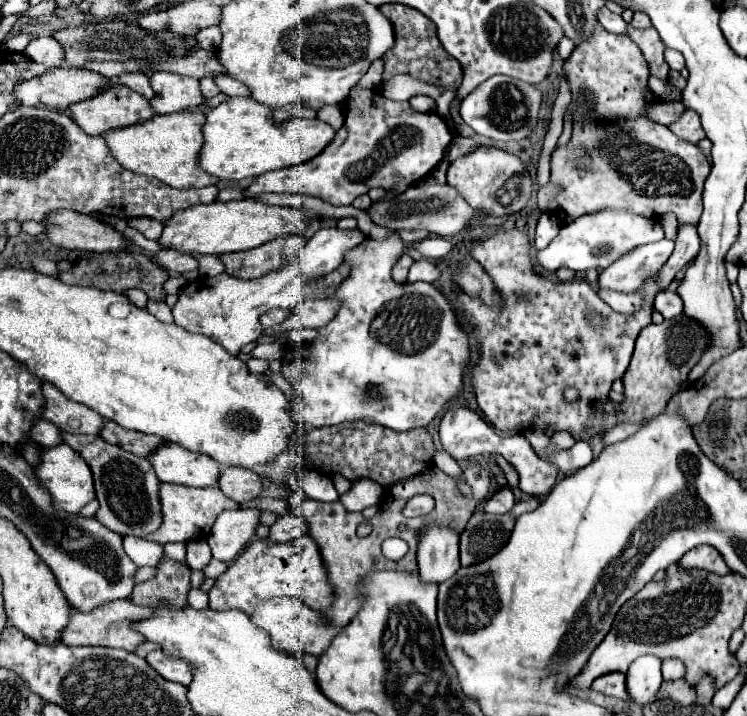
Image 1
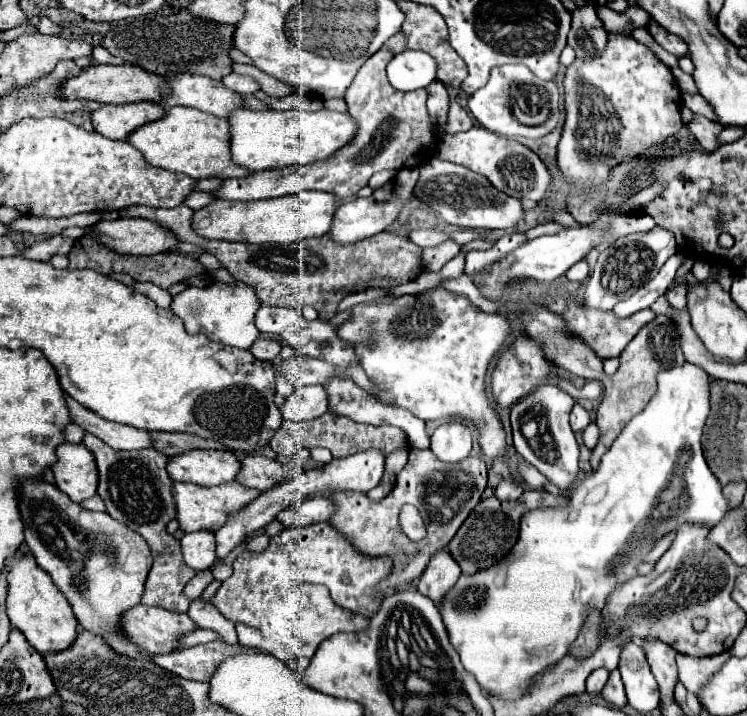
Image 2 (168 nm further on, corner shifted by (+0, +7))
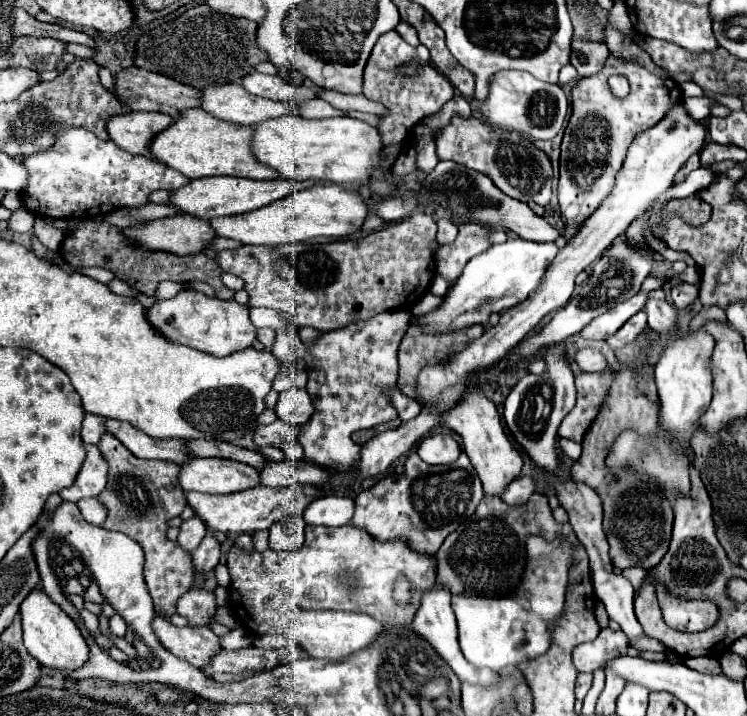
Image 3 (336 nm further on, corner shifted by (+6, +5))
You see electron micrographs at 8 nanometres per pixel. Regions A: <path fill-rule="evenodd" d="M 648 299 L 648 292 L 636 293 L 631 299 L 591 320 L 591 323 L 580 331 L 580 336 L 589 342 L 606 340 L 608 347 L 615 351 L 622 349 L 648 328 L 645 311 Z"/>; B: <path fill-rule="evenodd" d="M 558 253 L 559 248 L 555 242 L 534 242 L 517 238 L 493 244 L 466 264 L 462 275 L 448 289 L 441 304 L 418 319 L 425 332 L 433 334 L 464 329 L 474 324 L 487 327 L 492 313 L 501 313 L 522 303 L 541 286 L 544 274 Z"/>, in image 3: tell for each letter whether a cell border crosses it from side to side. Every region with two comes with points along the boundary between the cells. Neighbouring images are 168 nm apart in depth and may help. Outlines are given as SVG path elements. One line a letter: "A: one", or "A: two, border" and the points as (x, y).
A: two, border (644, 310), (640, 310), (629, 318), (607, 340)
B: one

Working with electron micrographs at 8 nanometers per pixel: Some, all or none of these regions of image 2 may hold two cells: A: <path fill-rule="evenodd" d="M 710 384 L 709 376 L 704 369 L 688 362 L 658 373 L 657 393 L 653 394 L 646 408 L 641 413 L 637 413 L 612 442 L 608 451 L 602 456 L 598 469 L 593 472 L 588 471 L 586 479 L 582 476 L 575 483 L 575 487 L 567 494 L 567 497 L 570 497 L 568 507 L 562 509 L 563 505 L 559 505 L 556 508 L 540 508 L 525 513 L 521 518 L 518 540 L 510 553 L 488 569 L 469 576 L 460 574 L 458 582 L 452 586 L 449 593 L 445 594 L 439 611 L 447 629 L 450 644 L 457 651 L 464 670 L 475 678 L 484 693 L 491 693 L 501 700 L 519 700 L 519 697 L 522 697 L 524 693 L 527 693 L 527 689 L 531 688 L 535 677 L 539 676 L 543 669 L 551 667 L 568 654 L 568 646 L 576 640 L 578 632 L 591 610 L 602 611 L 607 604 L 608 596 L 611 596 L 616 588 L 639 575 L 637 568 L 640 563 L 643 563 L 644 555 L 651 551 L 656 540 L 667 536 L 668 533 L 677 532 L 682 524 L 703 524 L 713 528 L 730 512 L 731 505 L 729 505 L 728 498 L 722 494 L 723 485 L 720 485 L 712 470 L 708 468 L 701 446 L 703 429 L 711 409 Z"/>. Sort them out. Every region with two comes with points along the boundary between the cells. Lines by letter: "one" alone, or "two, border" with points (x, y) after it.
A: one

